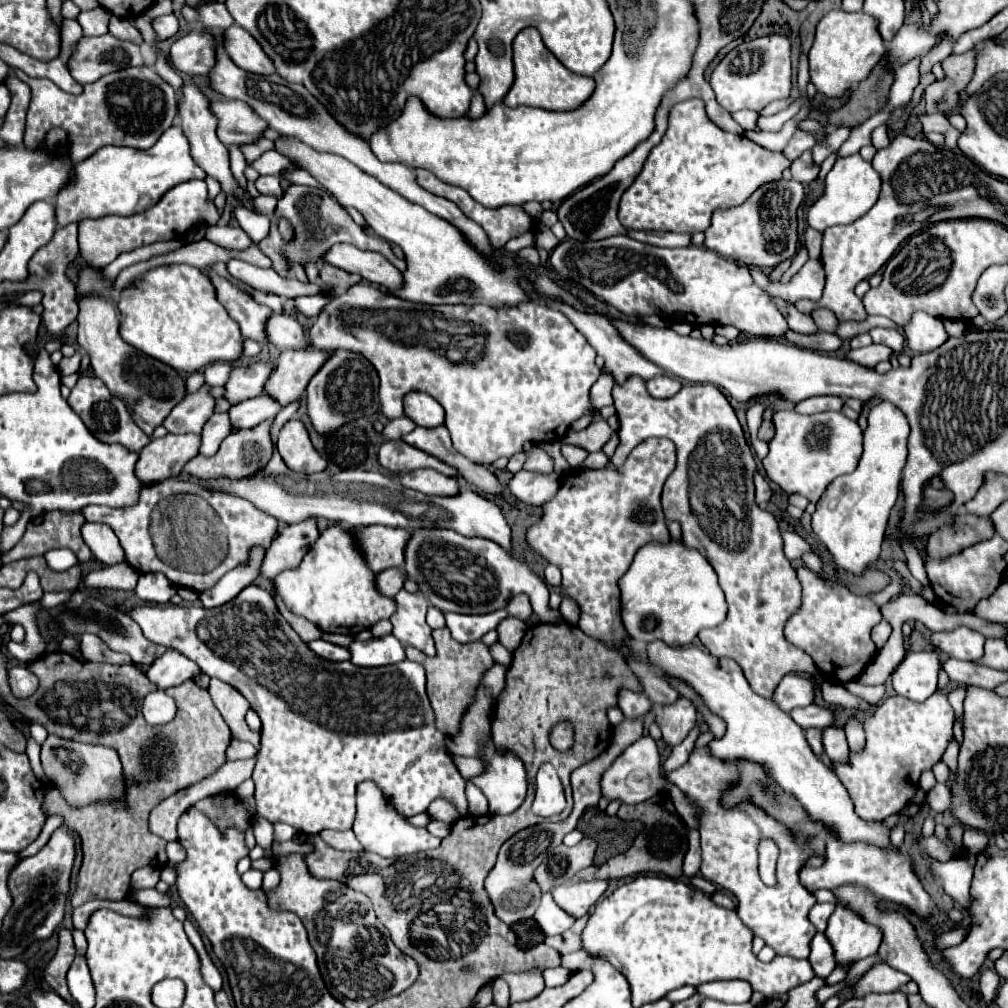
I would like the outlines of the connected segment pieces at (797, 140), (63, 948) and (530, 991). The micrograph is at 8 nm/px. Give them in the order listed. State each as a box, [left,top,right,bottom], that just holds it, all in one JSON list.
[[784,130,816,160],[44,928,76,1004],[506,972,544,1004]]

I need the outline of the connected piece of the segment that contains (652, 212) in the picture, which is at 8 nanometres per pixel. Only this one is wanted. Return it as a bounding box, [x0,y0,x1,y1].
[618,98,790,232]

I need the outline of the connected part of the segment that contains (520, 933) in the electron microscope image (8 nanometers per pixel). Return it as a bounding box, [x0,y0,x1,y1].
[510,920,544,950]

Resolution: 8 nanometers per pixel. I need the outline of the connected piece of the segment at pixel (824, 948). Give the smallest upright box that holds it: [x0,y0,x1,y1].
[808,932,836,978]

